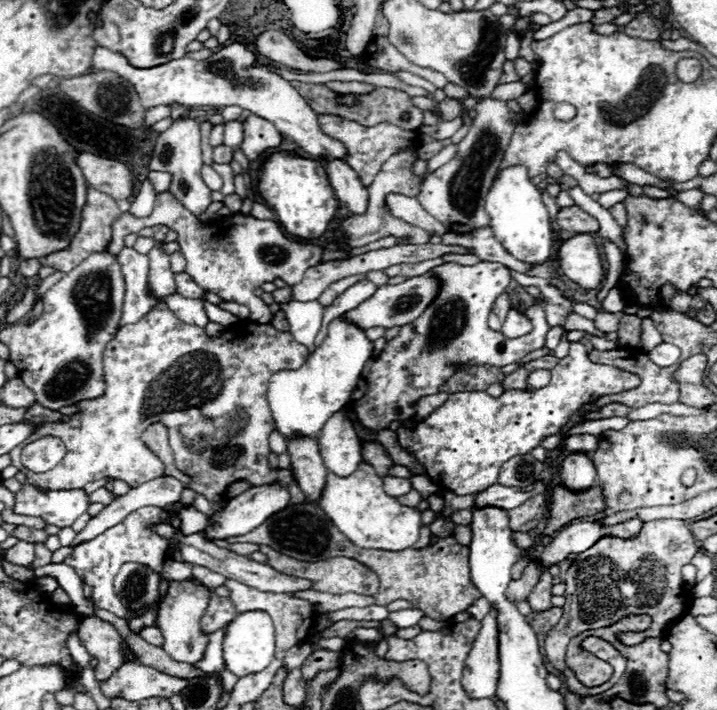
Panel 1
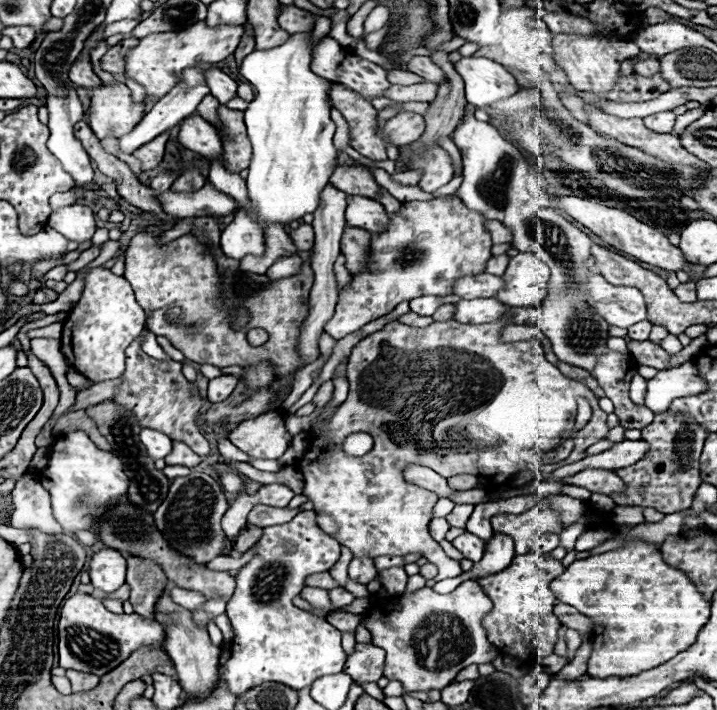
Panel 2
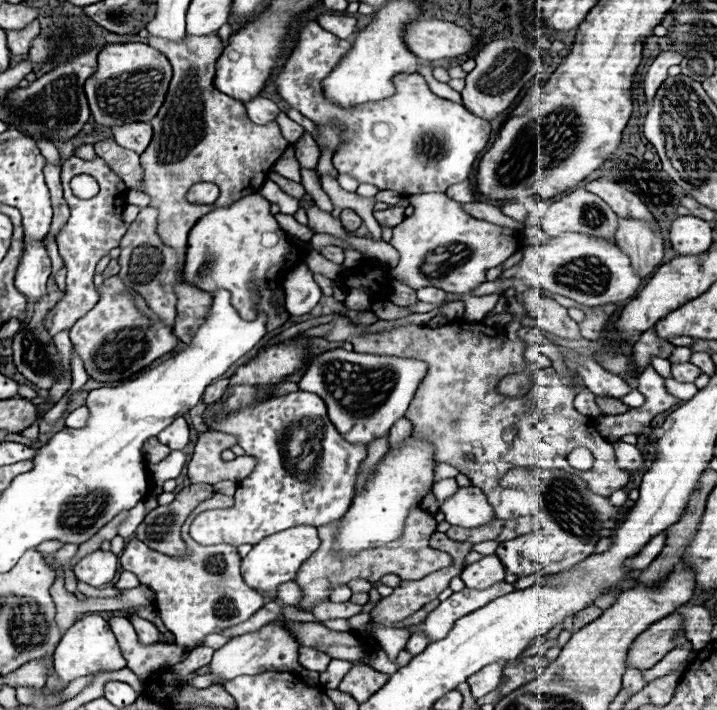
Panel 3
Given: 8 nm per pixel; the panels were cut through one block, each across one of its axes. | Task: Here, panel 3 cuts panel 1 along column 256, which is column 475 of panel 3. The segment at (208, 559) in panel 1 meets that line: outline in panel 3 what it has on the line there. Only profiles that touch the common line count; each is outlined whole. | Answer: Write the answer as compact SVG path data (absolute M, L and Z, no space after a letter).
M496 554L484 556L482 560L466 566L464 572L460 574L466 588L476 588L476 590L484 590L492 584L498 584L504 580L504 576L506 576L506 570L502 562L496 558Z

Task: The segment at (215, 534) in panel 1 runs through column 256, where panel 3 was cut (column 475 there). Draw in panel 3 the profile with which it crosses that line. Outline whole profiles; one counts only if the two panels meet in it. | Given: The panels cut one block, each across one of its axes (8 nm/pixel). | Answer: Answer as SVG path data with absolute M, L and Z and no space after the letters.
M476 486L458 488L454 496L442 502L440 510L446 516L446 522L462 528L476 528L494 520L492 508L488 508L486 496Z

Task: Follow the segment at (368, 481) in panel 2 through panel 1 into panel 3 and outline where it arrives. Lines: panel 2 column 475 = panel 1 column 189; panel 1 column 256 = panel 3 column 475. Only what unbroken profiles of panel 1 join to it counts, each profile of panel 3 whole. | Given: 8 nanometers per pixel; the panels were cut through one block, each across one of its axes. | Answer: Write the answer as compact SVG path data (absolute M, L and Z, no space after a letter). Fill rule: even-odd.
M336 318L332 322L336 324L336 328L330 332L330 336L340 342L350 342L354 346L354 352L378 354L378 356L408 356L408 358L424 360L428 364L428 374L420 382L420 388L416 390L416 396L406 412L408 420L414 424L414 436L426 438L436 446L436 454L434 454L436 462L448 462L448 464L456 466L462 474L466 474L472 480L472 484L478 486L488 496L488 502L494 508L496 518L508 520L508 518L528 516L528 514L534 514L538 508L536 502L530 502L530 498L526 494L500 486L498 480L508 470L512 470L516 466L536 466L536 468L544 468L544 470L560 468L560 470L572 472L576 476L582 476L582 480L588 482L592 492L602 492L604 496L610 496L614 490L628 484L628 472L624 472L616 464L616 454L614 454L612 444L606 442L598 434L598 430L592 430L590 418L586 418L574 410L572 402L574 402L576 392L572 386L564 386L560 382L554 368L540 370L540 380L534 380L532 390L522 398L508 398L496 390L498 382L504 376L528 370L524 364L524 358L522 358L524 344L516 344L516 342L508 340L500 330L496 330L492 326L484 326L482 322L476 322L476 324L452 322L442 328L406 324L406 326L398 326L398 328L390 328L390 330L380 330L374 334L364 334L368 330L368 326L348 326L348 318ZM530 400L534 400L536 408L538 408L536 414L532 414L532 416L528 414ZM574 448L588 448L594 454L594 472L582 472L582 470L576 470L568 464L568 454Z

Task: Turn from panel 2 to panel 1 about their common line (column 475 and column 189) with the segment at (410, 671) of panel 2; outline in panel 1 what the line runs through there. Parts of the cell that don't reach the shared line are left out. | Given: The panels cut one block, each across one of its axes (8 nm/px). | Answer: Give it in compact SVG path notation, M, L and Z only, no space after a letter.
M184 580L178 584L170 582L164 604L158 608L158 614L156 614L156 626L162 630L162 636L164 636L162 648L172 660L196 664L204 658L204 652L208 646L208 634L202 632L200 620L208 608L208 602L210 602L210 590L206 586L200 586L192 580Z

